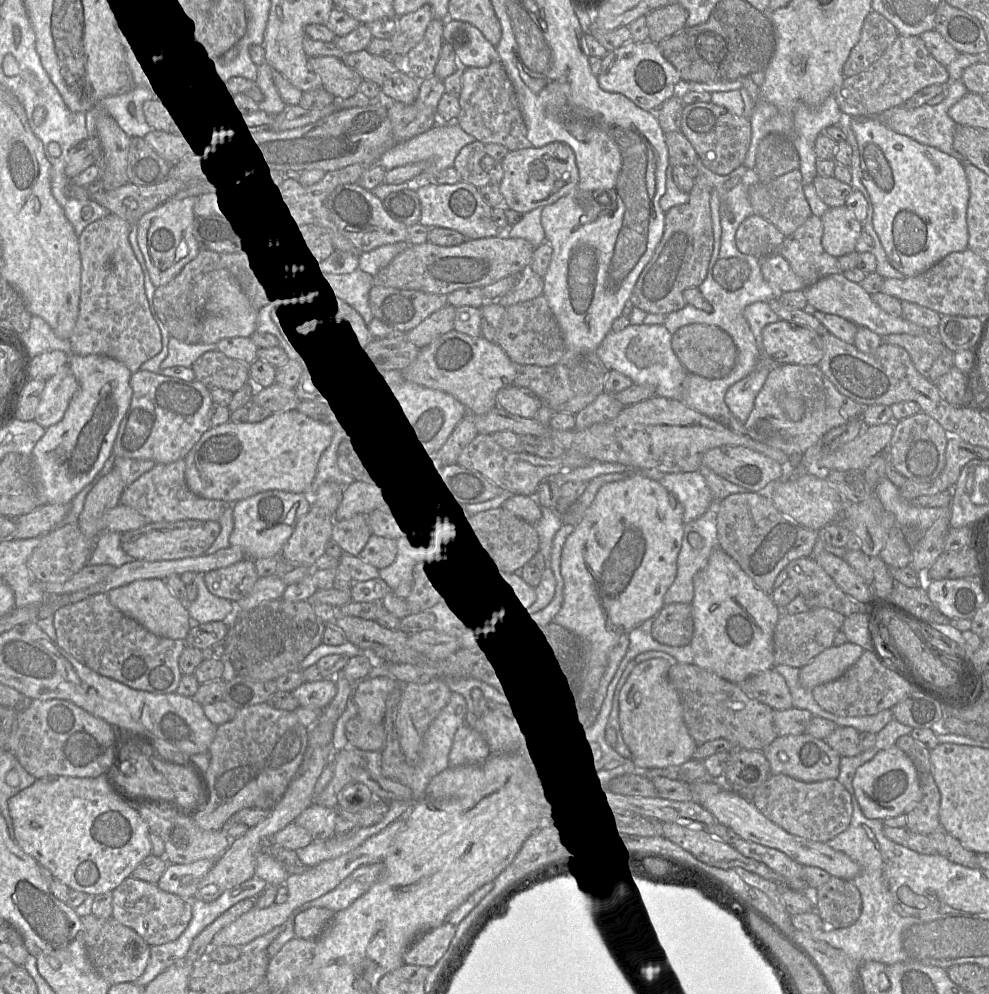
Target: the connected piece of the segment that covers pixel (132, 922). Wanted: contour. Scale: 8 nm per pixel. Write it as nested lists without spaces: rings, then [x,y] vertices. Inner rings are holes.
[[[132,876],[112,891],[112,918],[133,929],[149,946],[176,940],[192,918],[192,900],[161,890],[157,883],[148,883]]]

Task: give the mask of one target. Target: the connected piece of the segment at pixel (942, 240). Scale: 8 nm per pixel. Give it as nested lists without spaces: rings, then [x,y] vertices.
[[[854,117],[851,128],[859,148],[860,179],[874,208],[874,230],[890,264],[905,277],[912,277],[925,272],[948,254],[966,250],[970,190],[963,164],[935,147],[896,133],[875,117]]]

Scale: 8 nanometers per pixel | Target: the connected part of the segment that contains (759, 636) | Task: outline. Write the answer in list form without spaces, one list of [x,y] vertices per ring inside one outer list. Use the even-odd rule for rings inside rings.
[[[715,548],[708,564],[693,578],[694,597],[691,602],[694,632],[691,640],[694,664],[715,673],[731,683],[740,683],[748,677],[773,668],[773,634],[779,619],[779,609],[771,595],[763,592],[721,548]]]

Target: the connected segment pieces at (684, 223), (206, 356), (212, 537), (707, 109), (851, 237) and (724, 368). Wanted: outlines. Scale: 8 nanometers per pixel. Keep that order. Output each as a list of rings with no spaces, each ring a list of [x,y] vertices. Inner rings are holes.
[[[699,174],[689,192],[689,200],[670,208],[665,213],[664,234],[632,290],[631,307],[650,314],[666,316],[686,305],[683,297],[686,289],[698,288],[703,283],[714,248],[710,211],[711,193],[711,184]]]
[[[219,350],[204,353],[194,362],[192,369],[196,380],[209,390],[224,389],[235,393],[251,382],[249,365]]]
[[[182,520],[148,523],[145,526],[121,533],[123,551],[136,560],[155,562],[198,557],[211,547],[221,532],[218,521]]]
[[[712,101],[685,105],[681,132],[692,144],[704,166],[722,176],[743,165],[752,137],[750,119],[737,116],[726,108],[713,104]]]
[[[845,206],[830,207],[821,216],[822,245],[836,258],[855,251],[856,243],[864,231],[863,224]]]
[[[689,324],[672,334],[672,349],[681,364],[689,373],[708,379],[720,379],[727,376],[737,361],[737,347],[732,337],[717,326]]]

